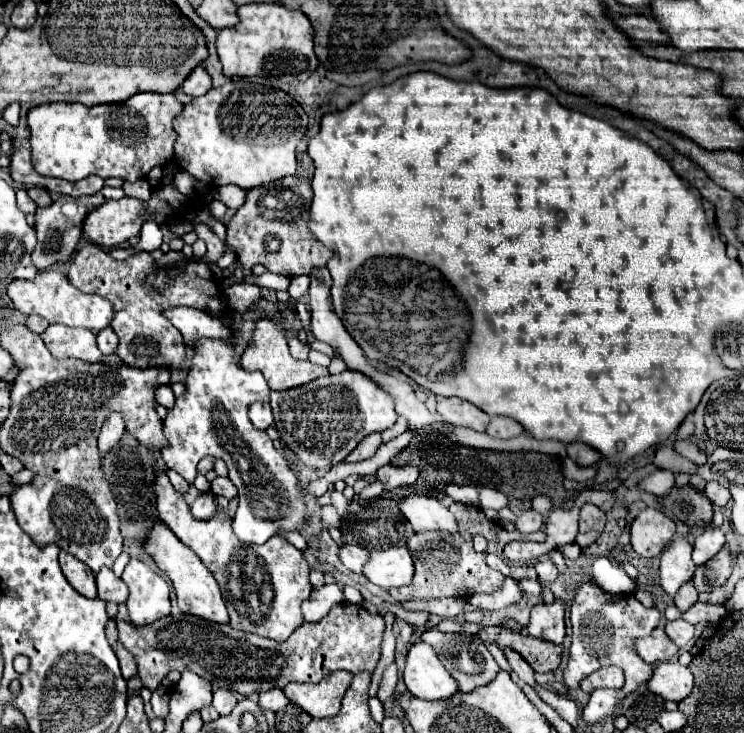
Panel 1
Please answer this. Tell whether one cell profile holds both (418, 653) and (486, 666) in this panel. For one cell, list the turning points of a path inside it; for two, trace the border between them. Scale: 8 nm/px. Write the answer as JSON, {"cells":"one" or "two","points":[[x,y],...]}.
{"cells":"two","points":[[422,641],[430,644],[437,651],[445,668],[457,681],[459,691]]}

